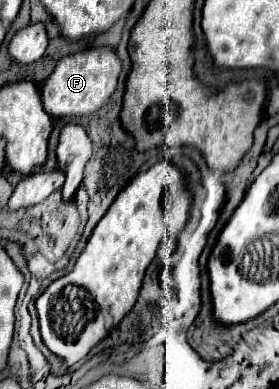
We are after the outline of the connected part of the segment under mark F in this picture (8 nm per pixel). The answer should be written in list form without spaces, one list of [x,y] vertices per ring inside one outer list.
[[[89,48],[61,58],[51,76],[41,86],[41,98],[51,116],[87,116],[97,112],[115,92],[121,74],[121,60],[113,48]]]

